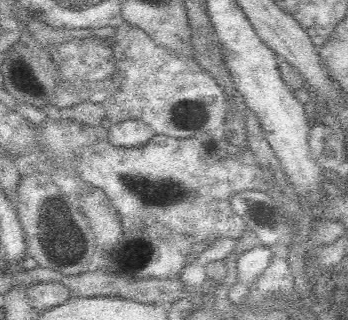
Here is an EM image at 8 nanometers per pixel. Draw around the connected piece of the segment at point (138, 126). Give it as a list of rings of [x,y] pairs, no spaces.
[[[142,120],[110,124],[110,144],[116,148],[138,148],[154,138],[154,132]]]

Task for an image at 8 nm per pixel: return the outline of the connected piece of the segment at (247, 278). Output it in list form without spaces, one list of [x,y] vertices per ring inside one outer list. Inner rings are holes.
[[[256,246],[256,248],[248,250],[246,254],[238,256],[238,262],[234,268],[238,286],[248,288],[248,284],[252,280],[256,280],[266,270],[268,264],[272,264],[272,252],[264,246]]]

